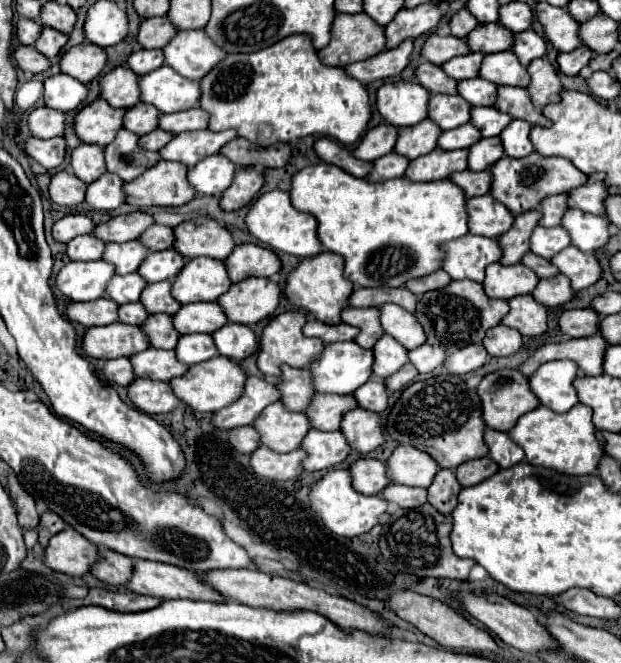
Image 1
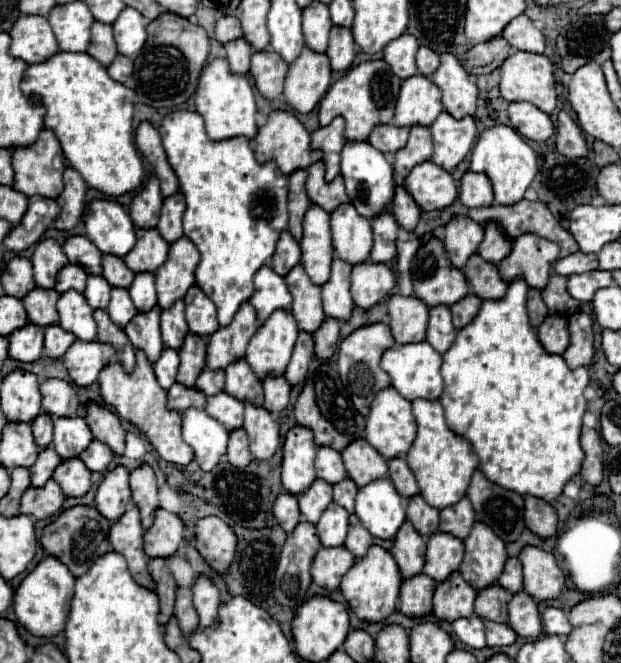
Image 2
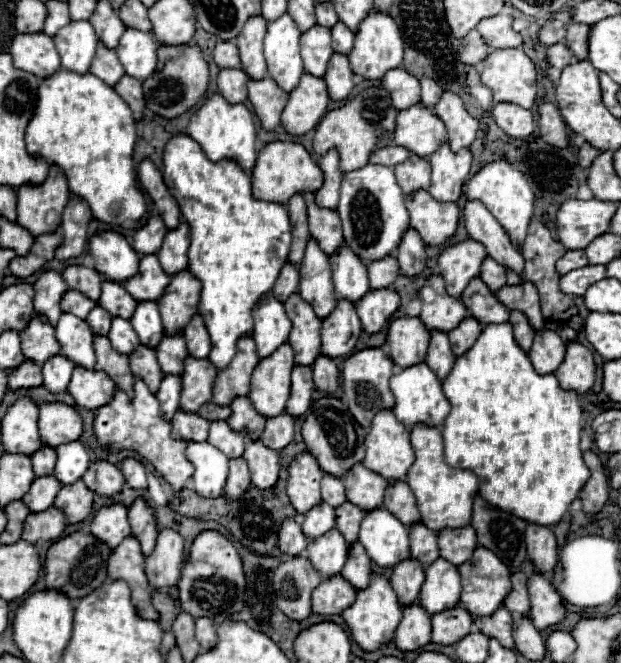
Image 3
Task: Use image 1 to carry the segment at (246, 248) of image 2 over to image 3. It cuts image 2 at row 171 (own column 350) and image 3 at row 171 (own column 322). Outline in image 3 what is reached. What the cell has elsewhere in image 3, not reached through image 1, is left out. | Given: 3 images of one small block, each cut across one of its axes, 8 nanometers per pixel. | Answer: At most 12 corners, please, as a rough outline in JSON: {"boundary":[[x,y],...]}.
{"boundary":[[184,132],[164,182],[190,224],[210,362],[226,368],[292,242],[288,210]]}

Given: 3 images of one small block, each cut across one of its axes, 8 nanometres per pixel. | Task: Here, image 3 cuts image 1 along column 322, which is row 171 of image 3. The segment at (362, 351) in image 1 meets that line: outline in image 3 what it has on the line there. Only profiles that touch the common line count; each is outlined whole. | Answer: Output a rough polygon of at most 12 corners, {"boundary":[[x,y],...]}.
{"boundary":[[392,168],[344,174],[338,214],[364,262],[410,228]]}

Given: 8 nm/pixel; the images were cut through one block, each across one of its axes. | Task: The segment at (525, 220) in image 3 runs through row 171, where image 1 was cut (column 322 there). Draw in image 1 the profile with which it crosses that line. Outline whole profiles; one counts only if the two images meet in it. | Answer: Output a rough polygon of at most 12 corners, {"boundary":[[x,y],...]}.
{"boundary":[[330,470],[312,508],[340,536],[370,532],[388,512],[382,496],[354,490],[350,470]]}

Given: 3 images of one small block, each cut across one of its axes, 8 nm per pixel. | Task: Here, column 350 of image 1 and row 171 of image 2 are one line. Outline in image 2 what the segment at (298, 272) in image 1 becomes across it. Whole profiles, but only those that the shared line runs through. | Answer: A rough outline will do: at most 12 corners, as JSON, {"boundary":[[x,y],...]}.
{"boundary":[[274,110],[254,136],[258,162],[284,174],[322,160],[292,112]]}

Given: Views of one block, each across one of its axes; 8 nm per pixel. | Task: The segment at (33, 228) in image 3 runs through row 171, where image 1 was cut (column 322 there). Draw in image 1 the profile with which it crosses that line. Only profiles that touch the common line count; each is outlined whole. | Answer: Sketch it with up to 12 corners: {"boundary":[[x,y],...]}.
{"boundary":[[336,14],[318,52],[346,67],[386,48],[384,26],[368,14]]}

